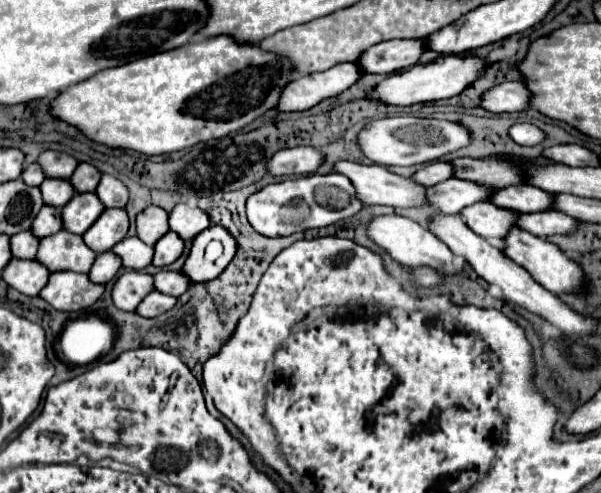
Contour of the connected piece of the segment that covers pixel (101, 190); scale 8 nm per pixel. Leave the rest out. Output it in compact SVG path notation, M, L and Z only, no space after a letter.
M102 175L96 187L96 195L104 203L104 207L126 207L130 193L128 187L114 175Z

